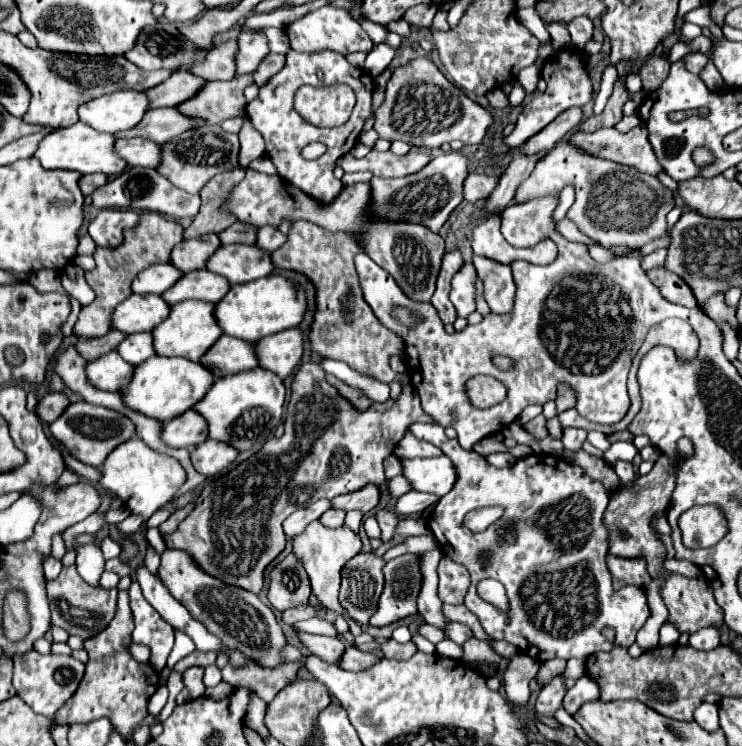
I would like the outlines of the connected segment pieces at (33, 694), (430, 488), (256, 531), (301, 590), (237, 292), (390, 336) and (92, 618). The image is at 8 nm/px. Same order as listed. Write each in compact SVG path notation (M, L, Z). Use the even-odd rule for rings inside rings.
M38 651L16 655L12 661L14 661L14 689L18 697L26 701L26 705L30 705L36 713L42 713L44 717L50 719L76 693L86 667L72 655L42 655Z
M444 455L430 459L406 459L402 461L402 467L404 477L416 491L426 491L442 497L456 483L456 467Z
M316 361L304 363L304 365L298 367L298 371L296 371L296 375L294 375L294 381L292 381L292 395L290 395L288 413L286 413L286 423L284 423L284 425L286 425L286 433L284 433L280 439L276 439L276 441L266 441L264 447L262 447L256 455L252 455L250 459L242 461L238 467L230 469L228 473L222 473L220 477L210 479L210 481L204 485L202 493L198 495L196 505L194 505L194 509L190 511L190 515L188 515L188 517L178 525L178 531L174 531L172 535L166 535L166 537L164 537L164 539L166 539L166 545L168 545L170 549L184 549L184 551L192 553L194 561L196 561L196 563L198 563L206 573L212 573L214 577L222 579L224 583L230 583L230 585L242 587L242 589L252 591L252 593L258 595L258 593L262 591L262 587L264 587L264 569L266 569L266 567L268 567L268 565L270 565L270 563L272 563L272 561L274 561L274 559L284 551L284 545L286 545L286 535L284 535L284 531L282 531L282 523L284 523L284 519L286 519L288 515L292 515L296 509L304 507L306 503L312 503L314 499L320 499L322 495L324 495L326 499L334 499L336 495L344 495L344 493L358 491L358 489L362 489L362 487L368 485L368 483L382 485L382 483L386 481L382 461L384 461L384 459L394 451L396 443L404 437L406 427L412 425L412 423L416 423L416 421L430 423L432 417L424 415L424 411L422 411L422 407L420 407L418 393L416 393L416 389L414 389L412 385L404 385L404 389L402 389L402 393L400 393L398 399L388 399L388 401L384 401L384 403L372 403L366 411L358 411L358 409L356 409L348 399L340 397L340 393L336 391L336 387L332 387L332 385L326 381L326 377L324 377L324 369L320 367L320 363L316 363ZM262 519L268 519L264 541L262 541Z
M290 553L282 563L278 563L272 573L270 573L272 581L270 581L270 589L268 589L268 599L270 599L270 605L278 611L286 611L286 609L292 609L292 607L298 607L298 605L306 605L308 603L308 597L310 597L310 581L308 581L308 575L304 571L304 567L296 561L296 557Z
M270 275L250 283L234 285L228 291L228 295L216 305L214 315L226 335L256 343L268 335L300 325L304 313L306 313L306 293L298 289L290 279L284 279L280 275Z
M294 221L286 245L272 253L272 261L280 269L292 269L306 275L316 285L318 307L310 329L312 349L326 359L344 361L354 371L370 375L376 381L392 383L400 379L400 373L390 369L388 359L404 353L404 341L380 325L370 305L364 301L354 269L356 253L362 253L362 249L346 233L330 233L310 221Z
M74 565L64 567L56 579L46 581L46 597L48 597L48 605L52 613L52 625L58 625L70 635L78 635L82 639L94 637L108 627L108 623L112 621L116 613L116 595L118 595L118 589L88 585L76 573Z

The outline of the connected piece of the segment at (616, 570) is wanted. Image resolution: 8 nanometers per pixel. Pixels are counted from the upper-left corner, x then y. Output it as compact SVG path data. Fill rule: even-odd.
M608 555L608 567L614 579L614 589L620 589L624 585L638 585L644 587L650 583L650 575L646 571L644 561L636 557L636 561L626 557L612 557Z

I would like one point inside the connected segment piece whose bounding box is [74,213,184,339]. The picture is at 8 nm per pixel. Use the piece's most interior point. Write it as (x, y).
(151, 241)

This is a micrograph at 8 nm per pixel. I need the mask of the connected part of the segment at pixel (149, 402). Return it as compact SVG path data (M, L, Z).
M154 355L136 367L132 383L124 389L124 401L128 407L166 423L182 415L184 411L192 409L192 405L196 405L196 401L200 401L200 397L208 393L212 383L214 383L214 373L202 363L186 361L184 357Z

